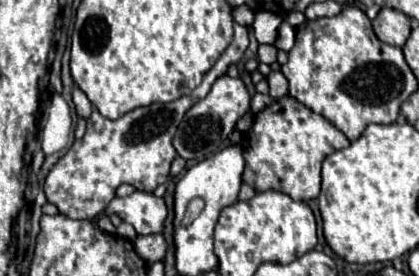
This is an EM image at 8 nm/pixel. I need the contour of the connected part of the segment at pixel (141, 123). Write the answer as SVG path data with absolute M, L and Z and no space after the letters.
M235 24L235 38L215 62L215 66L203 76L203 82L187 96L173 100L169 104L151 104L145 108L135 108L123 114L117 120L101 116L97 110L87 120L87 132L71 150L49 170L45 178L45 196L47 202L55 204L61 216L67 218L87 218L93 220L115 196L115 190L121 184L131 184L141 192L153 192L159 184L165 184L169 178L169 168L177 156L171 140L183 118L183 114L207 92L213 82L227 74L229 64L237 64L243 52L249 46L249 26Z

